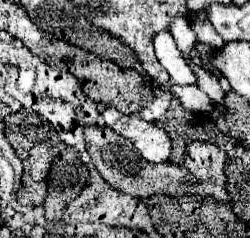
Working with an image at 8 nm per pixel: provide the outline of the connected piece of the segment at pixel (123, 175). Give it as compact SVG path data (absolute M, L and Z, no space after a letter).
M87 127L85 129L85 141L87 141L87 153L91 155L95 167L103 175L103 179L117 187L123 193L129 193L137 199L149 199L155 193L165 193L169 197L211 197L219 203L225 203L233 207L233 197L227 191L227 175L225 175L225 153L211 143L193 141L185 147L183 163L149 163L145 161L137 149L121 135L111 131L109 127Z

